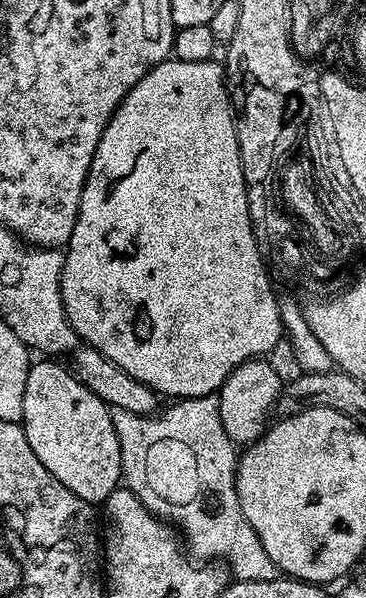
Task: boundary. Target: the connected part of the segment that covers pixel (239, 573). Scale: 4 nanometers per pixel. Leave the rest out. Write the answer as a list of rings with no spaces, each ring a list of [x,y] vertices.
[[[209,395],[199,396],[196,400],[180,399],[176,404],[179,405],[169,409],[167,416],[163,417],[159,414],[135,416],[122,411],[114,413],[113,430],[117,430],[123,463],[122,483],[137,494],[139,501],[154,516],[177,526],[192,557],[203,562],[225,562],[235,580],[265,582],[276,579],[277,569],[273,558],[265,554],[265,546],[261,546],[258,534],[253,526],[249,526],[245,514],[241,514],[241,502],[235,489],[237,446],[229,434],[225,434],[225,426],[221,426],[216,397]]]

